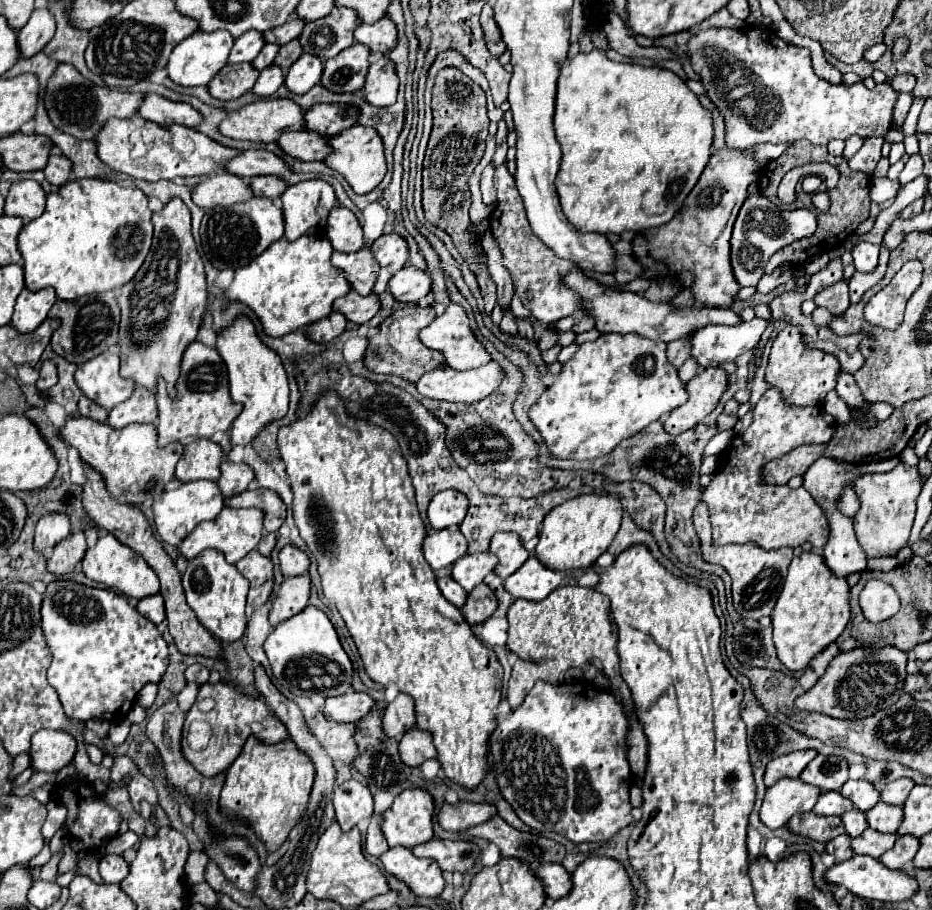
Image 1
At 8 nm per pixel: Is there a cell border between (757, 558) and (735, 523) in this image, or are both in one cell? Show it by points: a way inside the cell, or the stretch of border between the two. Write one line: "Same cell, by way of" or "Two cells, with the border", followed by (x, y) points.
Two cells, with the border (702, 500), (707, 503), (707, 508), (709, 509), (712, 537), (716, 545), (753, 543), (759, 545), (759, 548), (766, 549), (766, 551), (793, 548)

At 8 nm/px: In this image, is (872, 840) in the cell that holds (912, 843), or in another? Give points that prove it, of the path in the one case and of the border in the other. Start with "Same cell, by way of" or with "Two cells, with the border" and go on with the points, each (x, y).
Two cells, with the border (880, 858), (884, 853), (886, 853), (886, 851), (889, 851), (896, 844), (896, 839), (899, 836)

